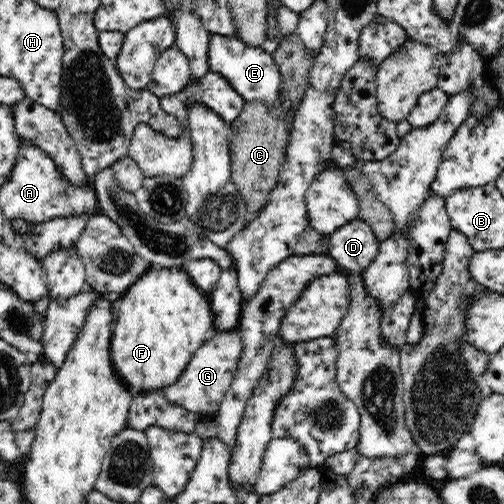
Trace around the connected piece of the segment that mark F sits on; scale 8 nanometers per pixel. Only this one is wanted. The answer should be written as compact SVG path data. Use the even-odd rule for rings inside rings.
M151 267L140 279L138 279L132 286L129 286L128 291L126 291L120 300L116 302L116 310L120 310L116 314L116 320L114 322L112 330L112 342L110 344L110 359L112 360L113 366L115 367L116 373L121 376L124 383L128 385L130 391L160 391L161 388L178 381L178 378L182 376L186 366L190 363L192 355L206 342L210 337L214 335L214 315L212 314L211 303L209 296L203 294L196 285L192 285L192 279L188 275L188 272L184 268L157 268Z

